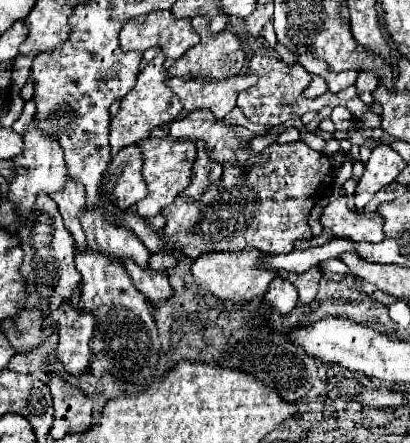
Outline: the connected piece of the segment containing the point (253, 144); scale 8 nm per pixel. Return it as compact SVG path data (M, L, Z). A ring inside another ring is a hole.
M279 134L267 135L264 137L255 137L250 141L247 149L255 152L262 152L267 146L276 142L278 136Z

